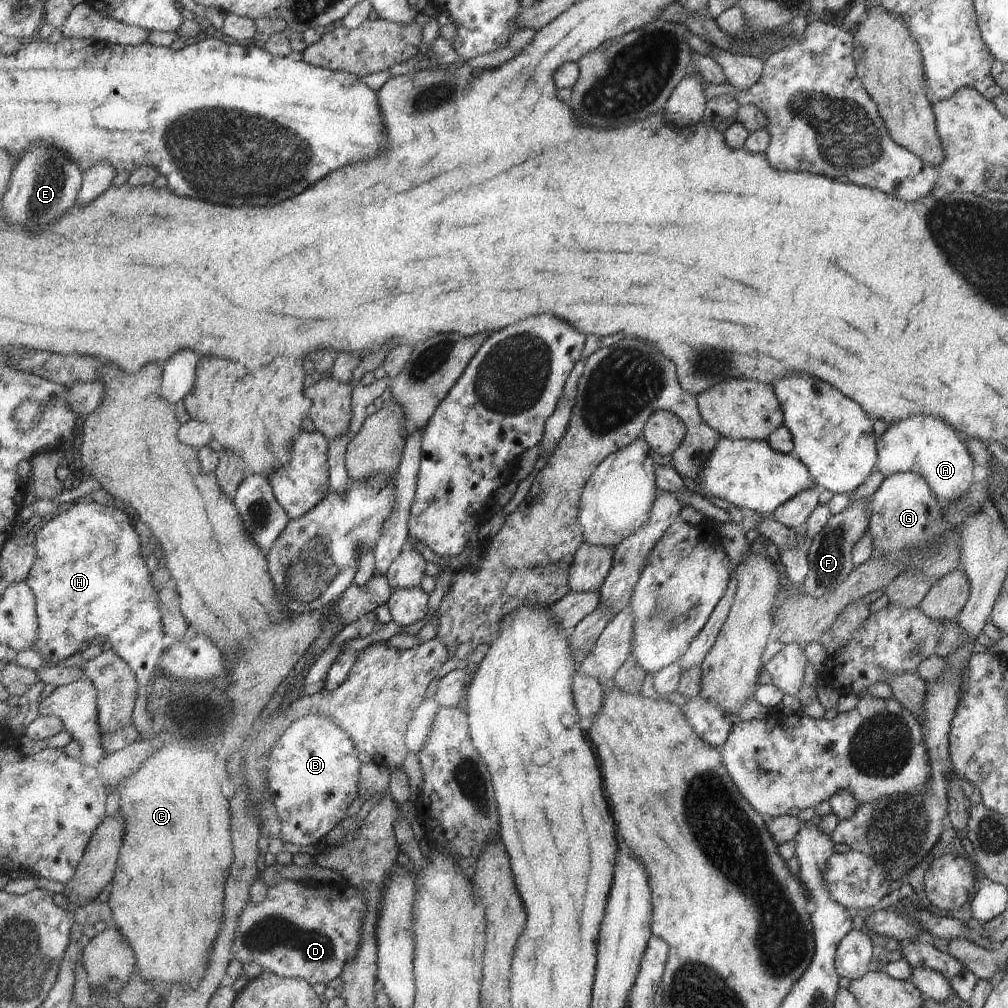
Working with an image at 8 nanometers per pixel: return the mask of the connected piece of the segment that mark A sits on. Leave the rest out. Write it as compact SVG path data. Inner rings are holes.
M915 415L887 425L875 441L877 462L875 468L883 476L898 470L913 471L920 474L938 498L941 505L949 500L964 496L970 489L973 464L969 458L961 434L959 440L955 432L941 419L931 415Z

